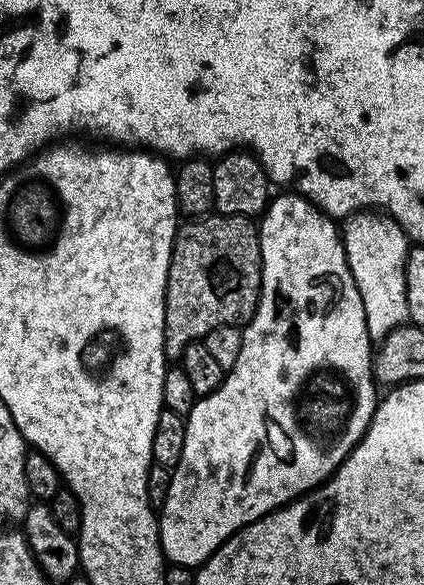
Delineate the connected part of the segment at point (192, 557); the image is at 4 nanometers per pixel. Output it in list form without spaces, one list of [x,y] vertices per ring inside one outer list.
[[[296,194],[274,195],[270,199],[265,215],[260,217],[261,233],[261,297],[255,314],[244,325],[241,337],[243,346],[239,346],[239,359],[235,366],[225,373],[225,380],[214,392],[198,398],[185,421],[187,442],[183,442],[183,458],[172,469],[171,486],[167,498],[159,508],[159,527],[161,529],[161,551],[169,564],[182,564],[185,568],[196,569],[205,563],[223,541],[229,540],[241,528],[251,522],[261,520],[267,513],[290,504],[298,496],[312,492],[325,483],[336,472],[337,467],[351,455],[353,448],[369,429],[369,423],[377,409],[379,385],[373,378],[374,345],[367,334],[367,318],[363,314],[363,298],[355,286],[355,278],[349,269],[345,257],[345,247],[336,224],[320,208],[304,196]]]

